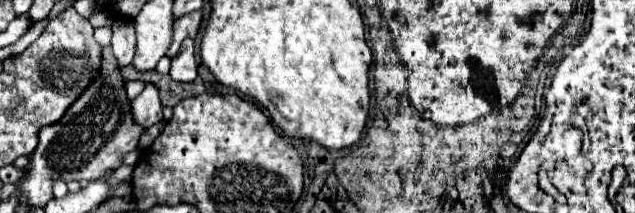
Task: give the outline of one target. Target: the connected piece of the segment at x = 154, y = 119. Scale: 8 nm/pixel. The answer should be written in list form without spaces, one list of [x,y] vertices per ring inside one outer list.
[[[146,84],[142,94],[132,102],[132,118],[142,128],[150,128],[162,120],[160,96],[152,84]]]

